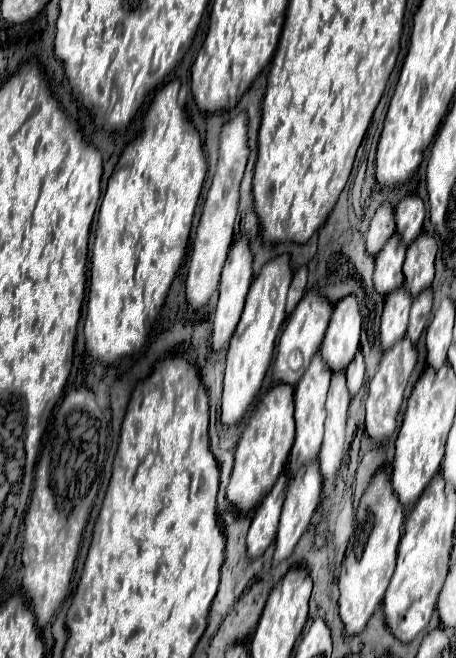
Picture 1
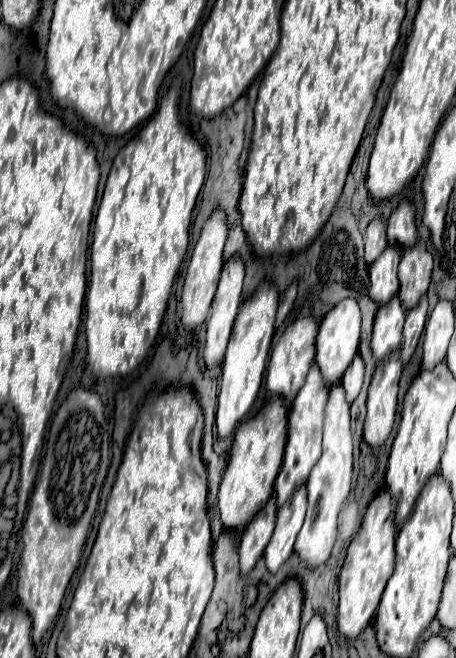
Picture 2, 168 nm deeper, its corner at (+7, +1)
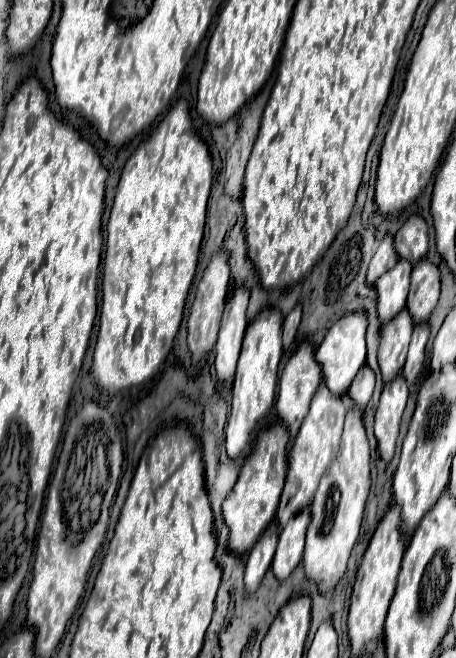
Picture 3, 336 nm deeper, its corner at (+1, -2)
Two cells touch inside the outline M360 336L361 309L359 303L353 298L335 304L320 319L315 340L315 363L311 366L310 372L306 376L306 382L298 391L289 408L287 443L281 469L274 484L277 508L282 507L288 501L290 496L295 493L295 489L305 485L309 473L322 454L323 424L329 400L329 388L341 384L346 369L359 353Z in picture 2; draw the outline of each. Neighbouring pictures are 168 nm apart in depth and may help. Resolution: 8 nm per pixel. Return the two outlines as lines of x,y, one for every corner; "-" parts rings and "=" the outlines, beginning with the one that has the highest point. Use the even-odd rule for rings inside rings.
353,299
340,301
320,319
318,333
315,340
315,362
320,369
325,386
328,388
341,384
342,376
352,360
359,353
361,336
361,309
359,303
=
315,362
306,376
306,382
298,391
289,408
287,443
281,469
274,484
277,508
282,507
288,501
290,496
295,493
295,489
305,485
309,473
322,454
323,424
328,400
329,388
325,386
320,369

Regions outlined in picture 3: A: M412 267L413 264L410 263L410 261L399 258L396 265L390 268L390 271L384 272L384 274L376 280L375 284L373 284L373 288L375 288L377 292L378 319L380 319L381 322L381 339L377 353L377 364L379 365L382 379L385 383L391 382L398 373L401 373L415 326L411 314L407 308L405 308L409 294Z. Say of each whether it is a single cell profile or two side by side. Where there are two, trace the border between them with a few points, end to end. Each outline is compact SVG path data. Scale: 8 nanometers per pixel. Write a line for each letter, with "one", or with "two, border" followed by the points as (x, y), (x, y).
A: two, border (404, 306), (388, 322), (381, 325)

